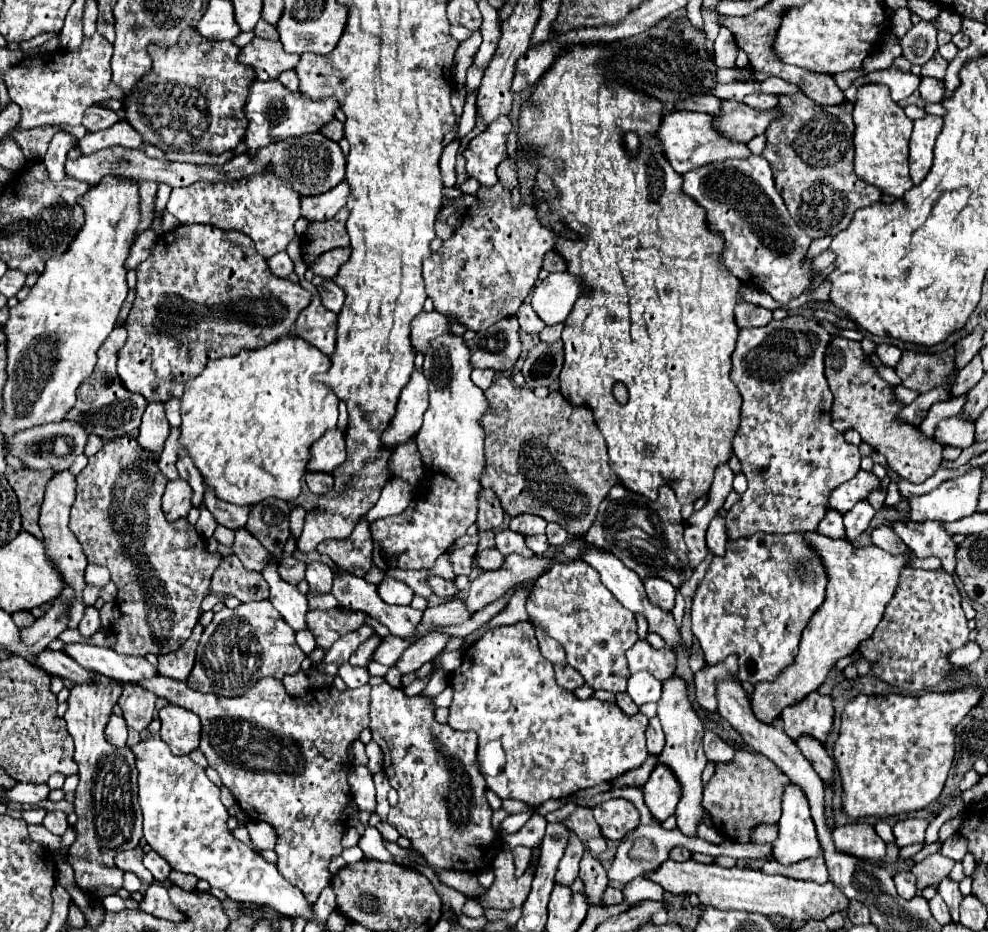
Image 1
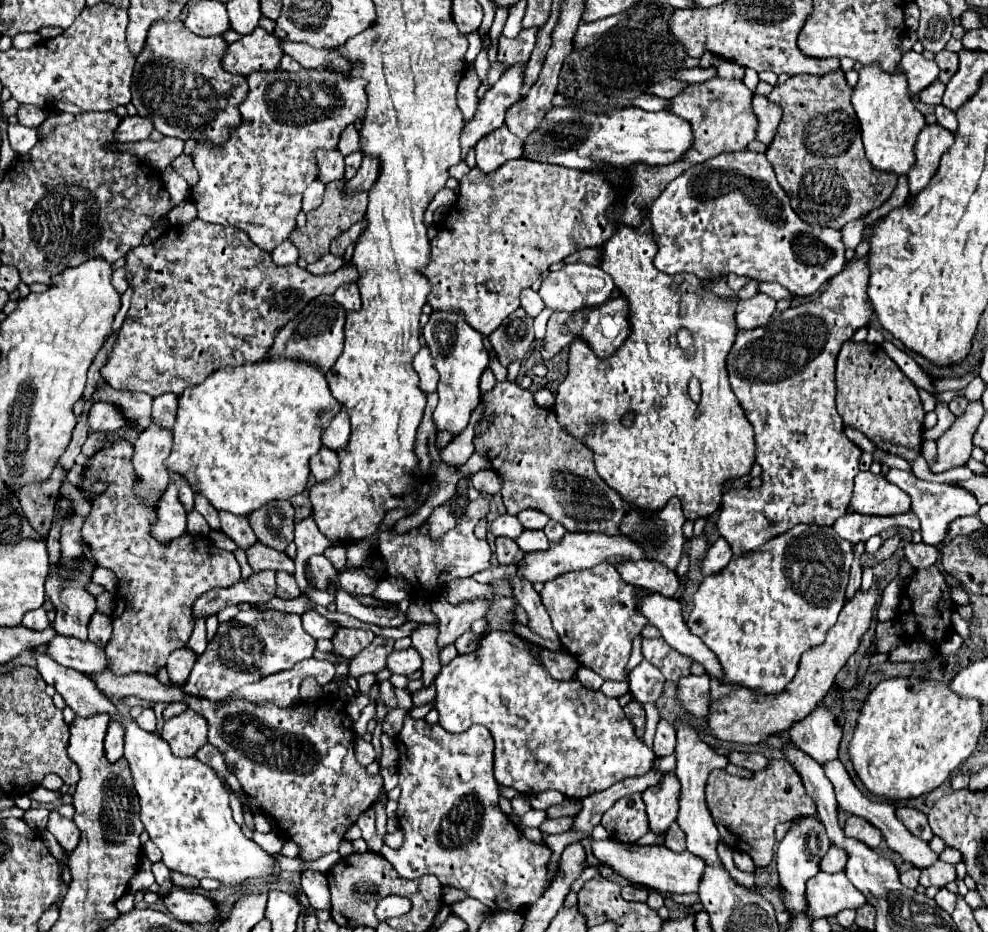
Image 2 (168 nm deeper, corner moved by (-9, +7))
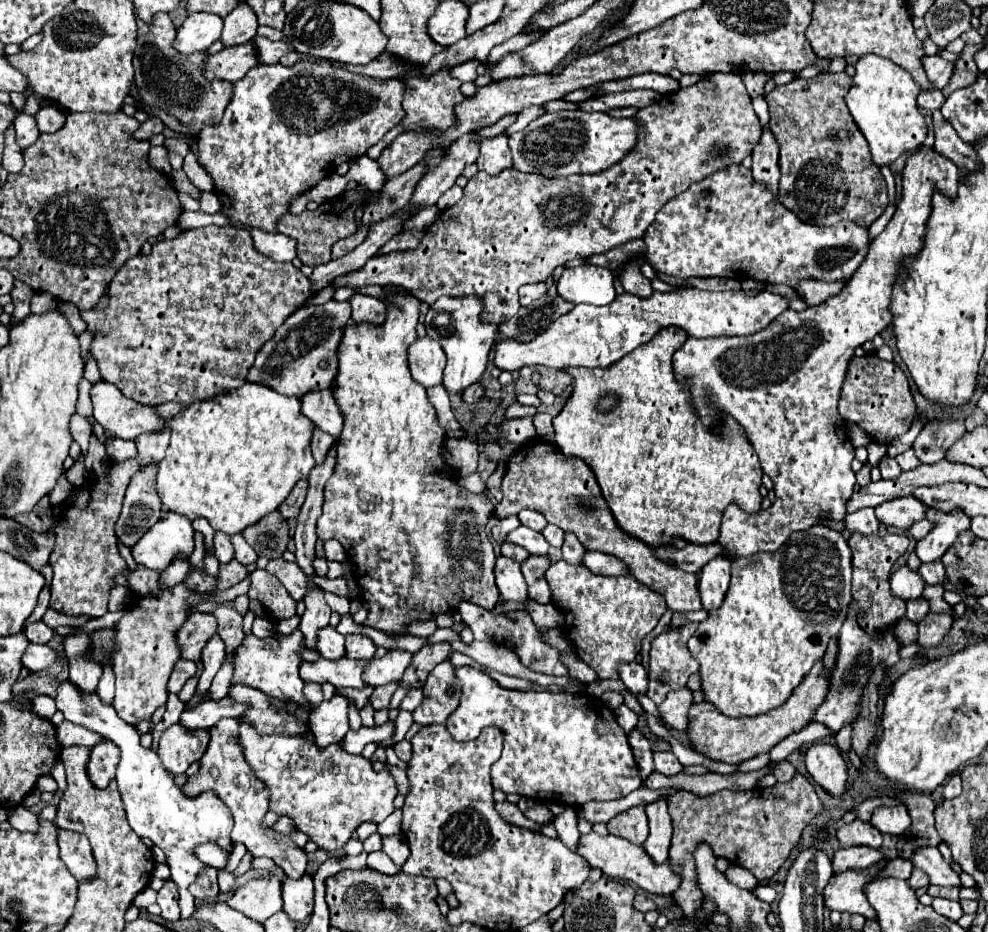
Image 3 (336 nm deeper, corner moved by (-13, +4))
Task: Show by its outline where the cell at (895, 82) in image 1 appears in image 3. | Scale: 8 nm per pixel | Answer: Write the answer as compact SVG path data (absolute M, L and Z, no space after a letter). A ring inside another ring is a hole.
M923 57L923 69L931 81L931 89L943 89L953 73L953 63L949 61L943 61L941 57Z

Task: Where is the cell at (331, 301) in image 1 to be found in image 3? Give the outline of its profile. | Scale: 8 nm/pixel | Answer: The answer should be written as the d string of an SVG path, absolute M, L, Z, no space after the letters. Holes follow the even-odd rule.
M355 293L349 297L351 309L353 309L353 321L355 323L383 323L385 321L385 303L363 295L363 293Z

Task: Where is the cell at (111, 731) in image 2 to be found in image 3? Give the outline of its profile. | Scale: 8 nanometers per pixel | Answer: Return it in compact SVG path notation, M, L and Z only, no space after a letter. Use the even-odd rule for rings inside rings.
M103 739L93 747L91 759L87 765L89 777L95 787L107 787L115 779L115 767L119 763L119 747L109 739Z

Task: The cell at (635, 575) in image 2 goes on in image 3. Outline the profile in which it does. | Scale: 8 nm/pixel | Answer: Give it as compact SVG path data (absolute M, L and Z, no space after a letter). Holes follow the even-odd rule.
M589 551L583 559L583 565L597 575L631 575L627 567L623 567L623 561L611 555L603 555L599 551Z

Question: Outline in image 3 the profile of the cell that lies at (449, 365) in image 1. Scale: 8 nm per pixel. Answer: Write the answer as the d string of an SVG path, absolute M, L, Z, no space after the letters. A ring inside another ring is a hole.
M439 297L433 305L433 311L437 311L437 315L447 315L447 323L441 323L439 319L433 321L425 321L427 327L427 335L431 339L439 339L445 355L447 355L447 367L445 367L445 377L443 377L443 387L449 393L455 395L463 395L463 391L471 385L471 383L479 383L483 373L487 371L487 363L489 363L489 351L495 343L495 333L497 327L495 325L485 325L481 323L479 315L481 315L481 303L477 297L463 297L463 299L451 299L451 297Z

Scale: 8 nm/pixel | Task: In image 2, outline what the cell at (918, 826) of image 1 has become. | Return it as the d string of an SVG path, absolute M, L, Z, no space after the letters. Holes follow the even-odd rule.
M897 806L895 808L895 816L907 826L907 830L919 838L923 838L925 842L929 842L935 834L931 832L929 824L927 824L927 816L915 808L909 806Z

